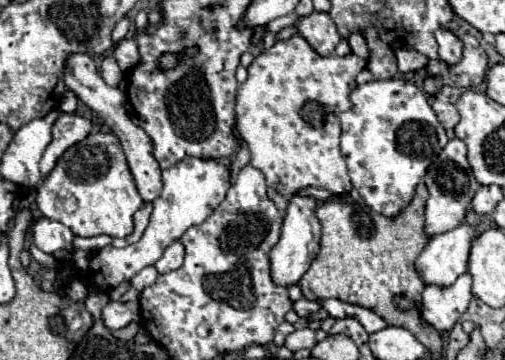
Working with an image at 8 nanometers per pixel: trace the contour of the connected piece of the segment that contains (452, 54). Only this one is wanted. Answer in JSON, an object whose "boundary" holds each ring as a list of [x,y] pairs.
{"boundary":[[[440,28],[434,36],[438,42],[438,60],[448,66],[458,64],[458,60],[462,58],[462,50],[464,50],[462,40],[454,32],[444,30],[444,28]]]}

